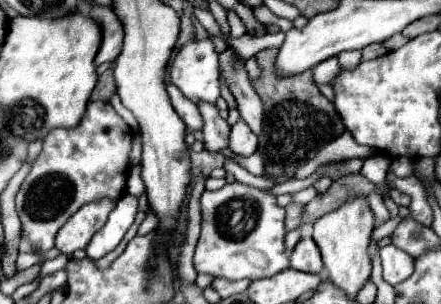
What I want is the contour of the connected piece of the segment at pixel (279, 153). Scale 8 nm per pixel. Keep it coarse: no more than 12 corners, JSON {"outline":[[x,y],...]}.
{"outline":[[277,49],[255,55],[265,105],[265,175],[295,169],[345,127],[311,69],[275,73]]}

